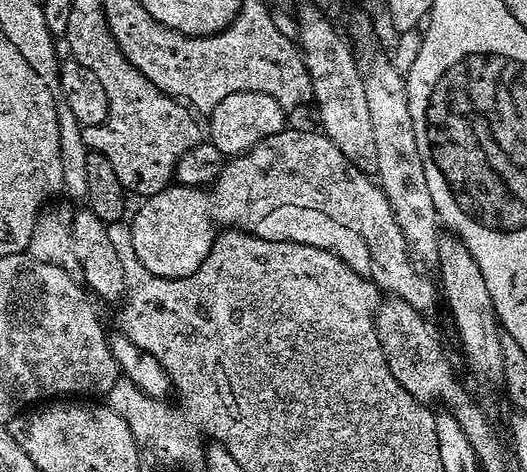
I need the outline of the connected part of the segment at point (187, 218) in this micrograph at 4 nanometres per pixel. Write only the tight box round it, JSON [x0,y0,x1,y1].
[130,128,438,314]

